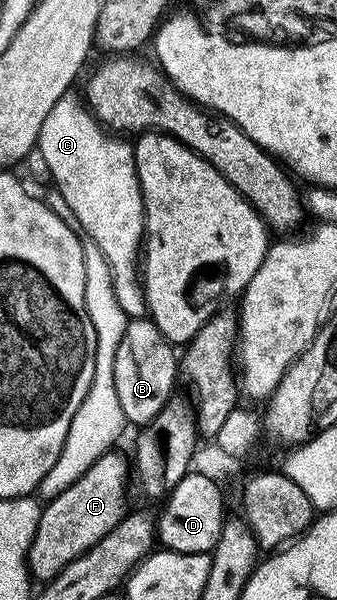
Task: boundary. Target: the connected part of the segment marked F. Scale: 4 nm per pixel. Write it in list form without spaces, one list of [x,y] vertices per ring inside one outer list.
[[[115,452],[103,453],[101,459],[97,459],[97,463],[93,463],[93,467],[89,467],[89,471],[85,471],[85,475],[81,475],[81,479],[77,479],[77,483],[73,483],[73,487],[65,487],[65,491],[61,491],[61,495],[50,498],[42,506],[37,531],[33,535],[27,552],[27,568],[36,582],[52,581],[66,565],[73,563],[73,559],[85,555],[85,551],[89,551],[89,547],[93,547],[105,535],[109,535],[109,531],[113,531],[113,527],[117,527],[117,523],[125,516],[125,510],[128,508],[126,505],[129,461],[128,458],[126,461],[121,454]]]

